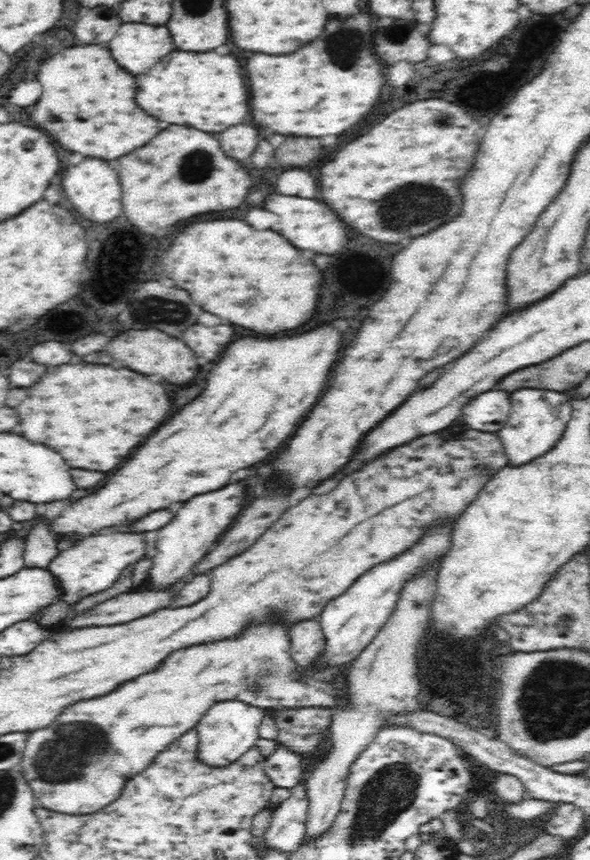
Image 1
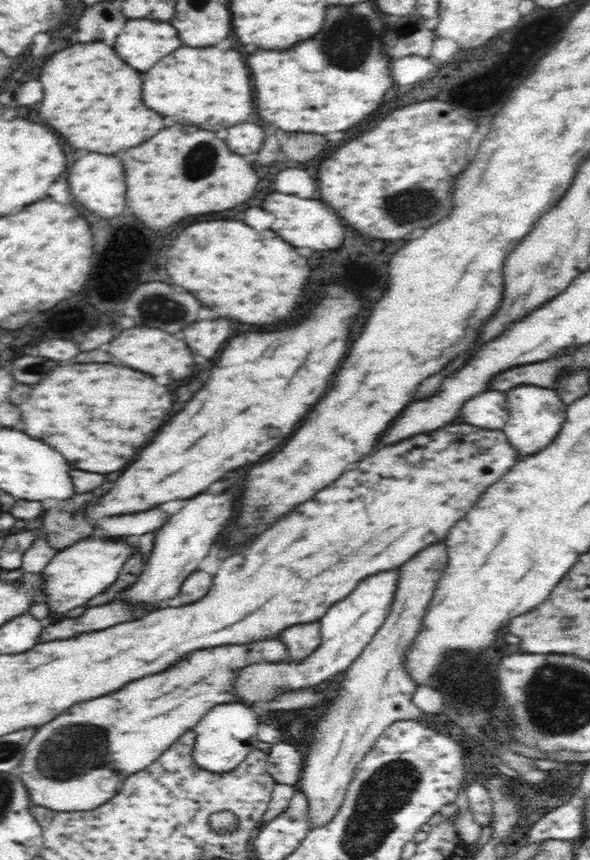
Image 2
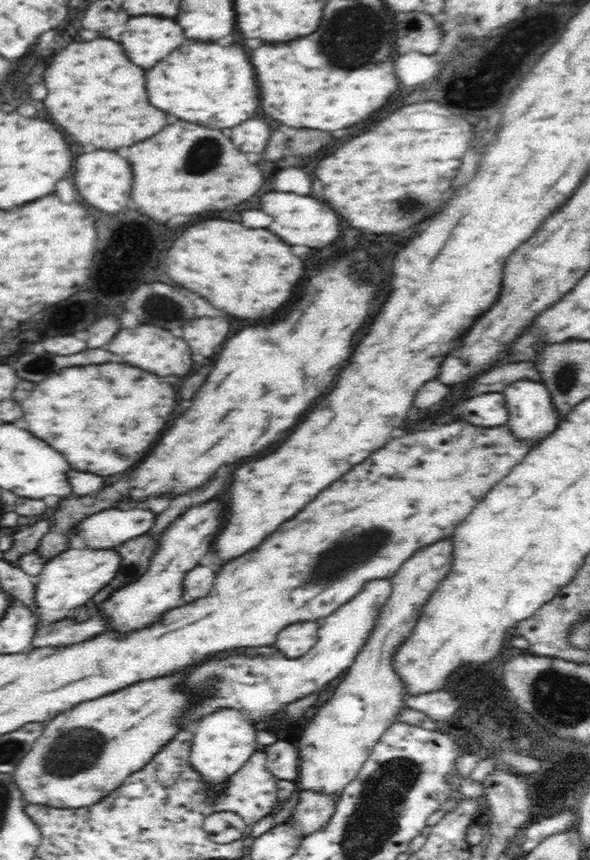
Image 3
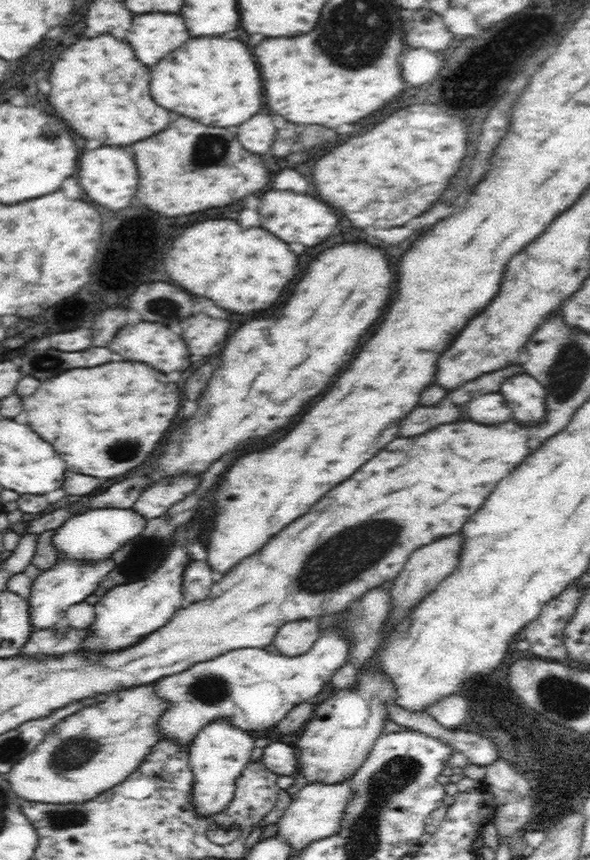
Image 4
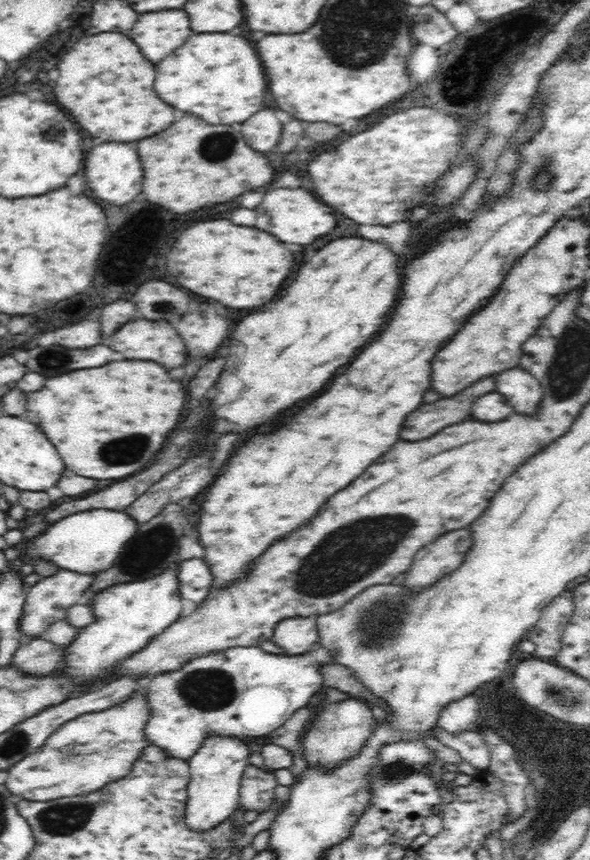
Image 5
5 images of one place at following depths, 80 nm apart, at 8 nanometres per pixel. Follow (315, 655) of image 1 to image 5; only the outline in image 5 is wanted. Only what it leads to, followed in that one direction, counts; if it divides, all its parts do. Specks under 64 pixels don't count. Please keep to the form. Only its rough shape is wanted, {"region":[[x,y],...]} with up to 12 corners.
{"region":[[315,616],[282,620],[274,642],[286,655],[319,642]]}

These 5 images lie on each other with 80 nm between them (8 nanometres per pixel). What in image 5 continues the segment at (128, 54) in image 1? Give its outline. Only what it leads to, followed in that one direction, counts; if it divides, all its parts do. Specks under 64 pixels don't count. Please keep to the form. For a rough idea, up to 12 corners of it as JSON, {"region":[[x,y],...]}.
{"region":[[184,10],[140,14],[130,38],[152,62],[190,36]]}

